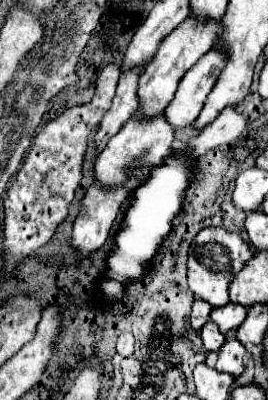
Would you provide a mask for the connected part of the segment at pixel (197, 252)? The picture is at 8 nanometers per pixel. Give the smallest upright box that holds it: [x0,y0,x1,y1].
[188,228,252,332]

